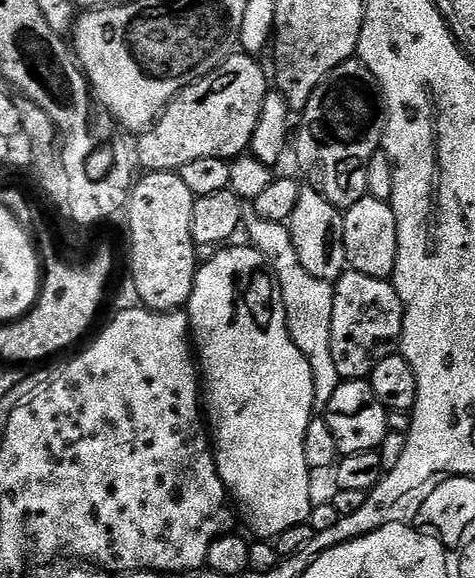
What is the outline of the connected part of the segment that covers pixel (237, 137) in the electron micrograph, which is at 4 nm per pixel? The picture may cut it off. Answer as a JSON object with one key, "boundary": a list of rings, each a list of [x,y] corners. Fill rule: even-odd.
{"boundary":[[[232,54],[210,74],[194,80],[188,88],[178,92],[167,109],[159,115],[159,119],[138,137],[139,145],[136,146],[135,152],[139,155],[139,164],[143,170],[173,172],[185,166],[185,162],[194,162],[197,158],[221,158],[230,161],[244,155],[251,147],[253,130],[257,130],[261,106],[265,106],[269,91],[268,73],[266,76],[262,66],[255,60],[258,59],[251,54]]]}

